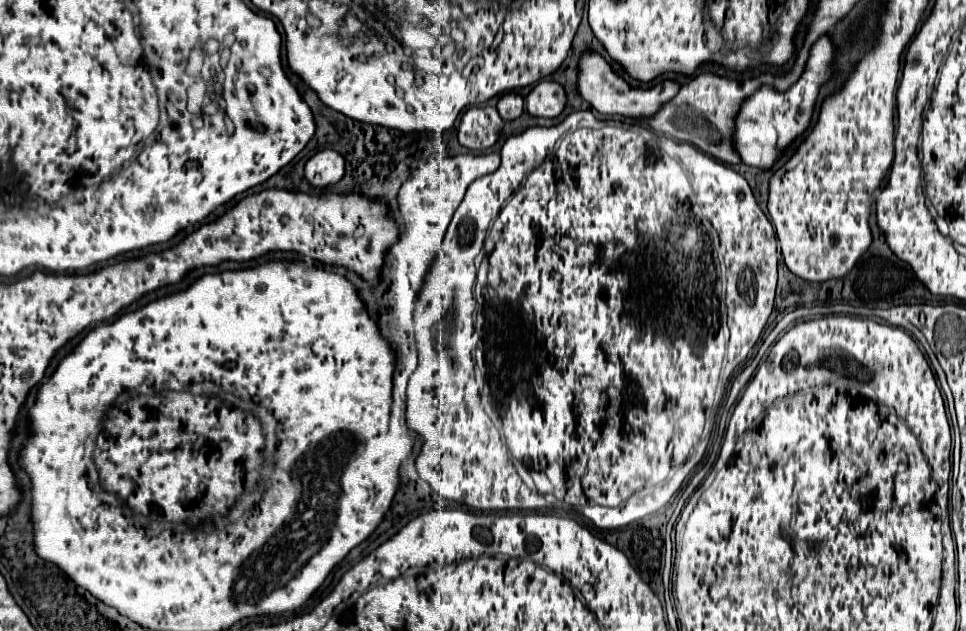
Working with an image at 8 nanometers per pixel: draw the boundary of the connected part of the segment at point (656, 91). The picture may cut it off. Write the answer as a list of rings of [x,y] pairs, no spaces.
[[[584,50],[578,58],[578,82],[576,82],[578,94],[590,102],[594,110],[598,110],[604,116],[626,116],[626,118],[638,118],[638,116],[650,116],[658,112],[660,104],[664,104],[668,98],[672,98],[678,92],[676,80],[664,80],[650,88],[630,86],[620,74],[612,70],[612,66],[606,62],[604,56],[600,56],[596,50]]]

